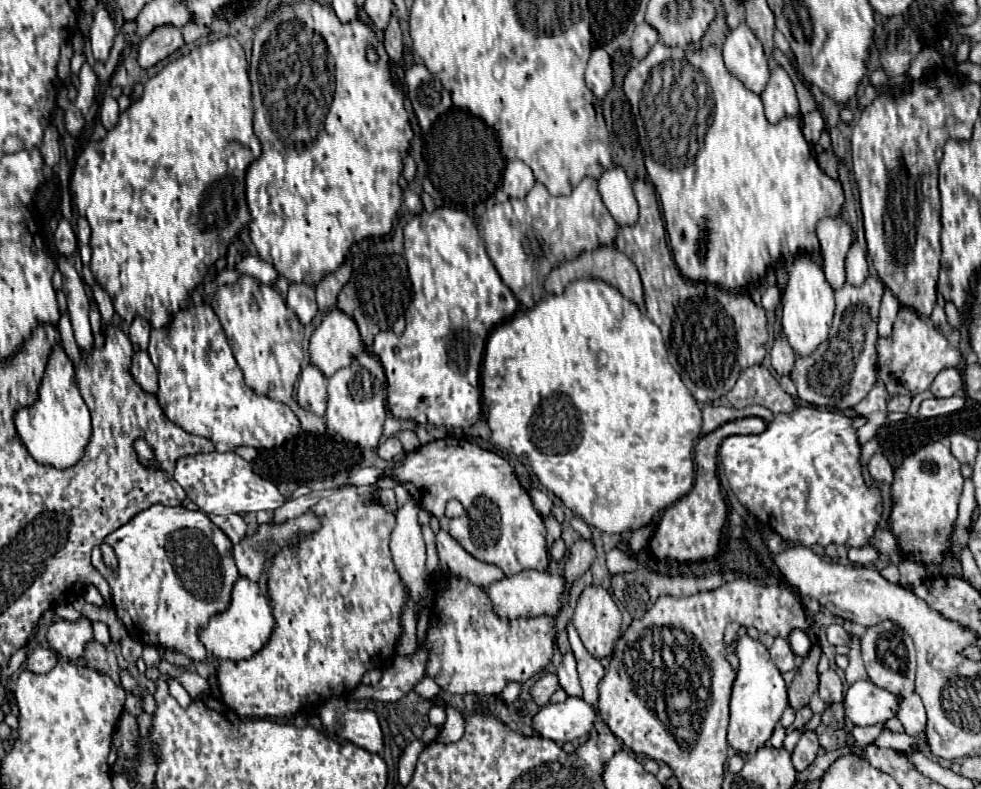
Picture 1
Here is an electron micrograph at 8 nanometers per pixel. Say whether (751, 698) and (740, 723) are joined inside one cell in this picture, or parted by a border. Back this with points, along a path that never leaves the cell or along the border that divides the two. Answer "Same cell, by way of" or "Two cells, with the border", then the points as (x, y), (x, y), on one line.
Same cell, by way of (749, 712)

